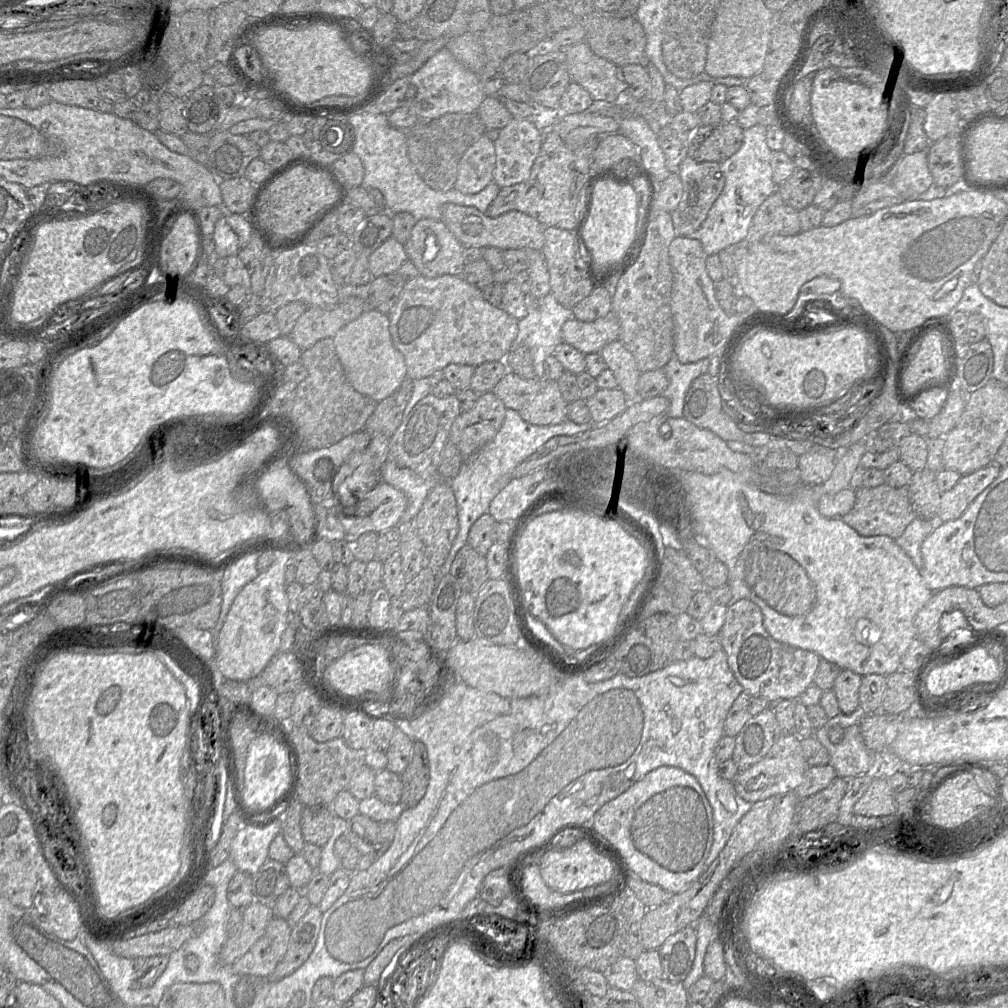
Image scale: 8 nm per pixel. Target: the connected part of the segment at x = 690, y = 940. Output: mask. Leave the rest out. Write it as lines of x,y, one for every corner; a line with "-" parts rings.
688,926
667,938
658,952
664,978
682,983
691,971
696,955
694,926

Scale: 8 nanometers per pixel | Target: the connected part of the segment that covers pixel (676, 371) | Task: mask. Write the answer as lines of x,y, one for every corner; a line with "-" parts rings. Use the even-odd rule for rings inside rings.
675,356
662,368
669,385
662,395
670,401
668,410
664,413
672,418
683,417
684,400
692,382
699,376
708,373
709,358
683,364

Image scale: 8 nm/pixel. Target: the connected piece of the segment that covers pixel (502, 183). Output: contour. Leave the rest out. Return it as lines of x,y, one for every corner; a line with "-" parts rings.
512,118
499,131
494,141
496,162
493,172
493,181
500,187
508,187
526,181
543,142
543,132
530,120

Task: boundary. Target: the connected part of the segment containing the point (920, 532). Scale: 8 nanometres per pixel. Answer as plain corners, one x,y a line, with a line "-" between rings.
916,518
907,526
904,533
895,540
904,552
911,558
920,572
922,567
921,545
931,534
936,525
936,520

